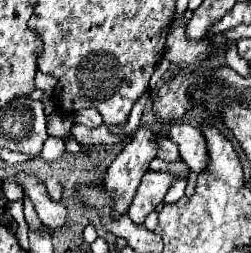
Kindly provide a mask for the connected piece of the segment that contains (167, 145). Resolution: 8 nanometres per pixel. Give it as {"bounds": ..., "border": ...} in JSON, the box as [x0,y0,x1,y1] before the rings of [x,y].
{"bounds":[158,136,182,162],"border":[[[158,136],[158,142],[160,142],[158,158],[166,160],[166,162],[178,162],[178,160],[182,160],[182,158],[180,158],[180,152],[178,152],[178,146],[176,146],[170,138]]]}

